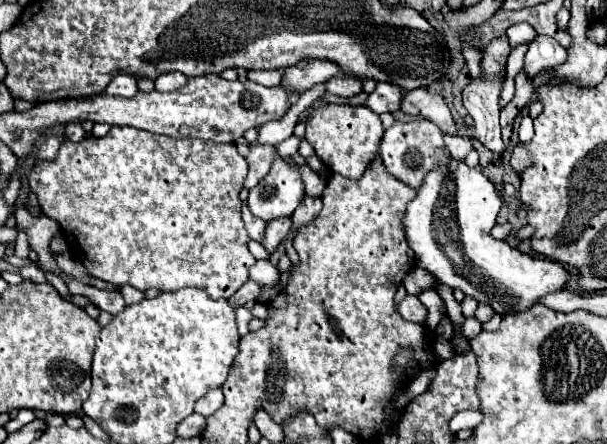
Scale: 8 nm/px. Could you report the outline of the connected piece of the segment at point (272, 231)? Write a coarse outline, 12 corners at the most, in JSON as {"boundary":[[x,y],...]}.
{"boundary":[[272,219],[264,247],[274,253],[292,227],[292,219]]}

